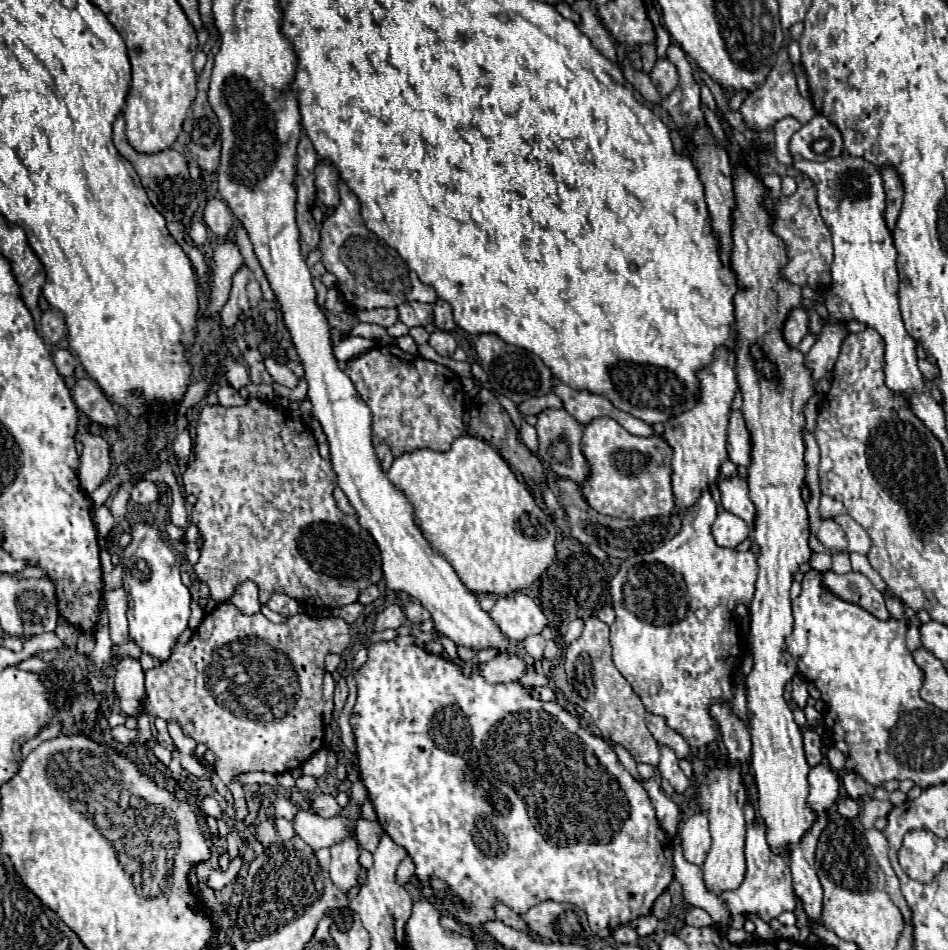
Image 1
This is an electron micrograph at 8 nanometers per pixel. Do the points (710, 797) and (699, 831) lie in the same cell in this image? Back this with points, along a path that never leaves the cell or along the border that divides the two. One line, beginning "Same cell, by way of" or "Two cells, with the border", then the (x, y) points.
Two cells, with the border (702, 810), (706, 812), (709, 819), (712, 838), (711, 849), (706, 855), (702, 867)

